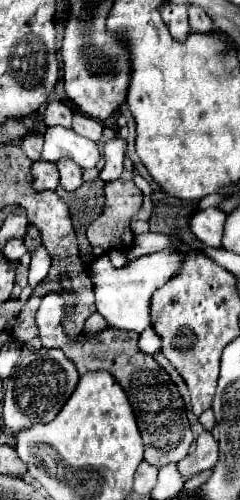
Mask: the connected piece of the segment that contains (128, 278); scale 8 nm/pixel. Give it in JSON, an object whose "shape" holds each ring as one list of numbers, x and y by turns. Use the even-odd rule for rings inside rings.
{"shape":[[161,250,161,252,141,256,123,268,113,268,109,256,103,254,101,260,97,258,89,268,97,312,101,312,109,322,109,326,117,330,143,332,149,326,149,300,153,292,181,270,183,260,185,258,179,250]]}

